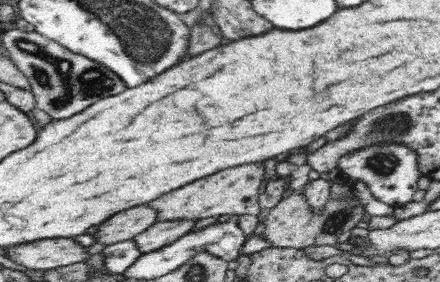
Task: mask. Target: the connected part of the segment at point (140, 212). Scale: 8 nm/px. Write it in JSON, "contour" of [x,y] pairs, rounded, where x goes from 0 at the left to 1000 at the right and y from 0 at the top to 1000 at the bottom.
{"contour":[[[343,723],[316,727],[257,762],[225,794],[216,837],[220,858],[255,869],[282,851],[302,848],[320,823],[336,816],[355,784],[364,755]]]}

